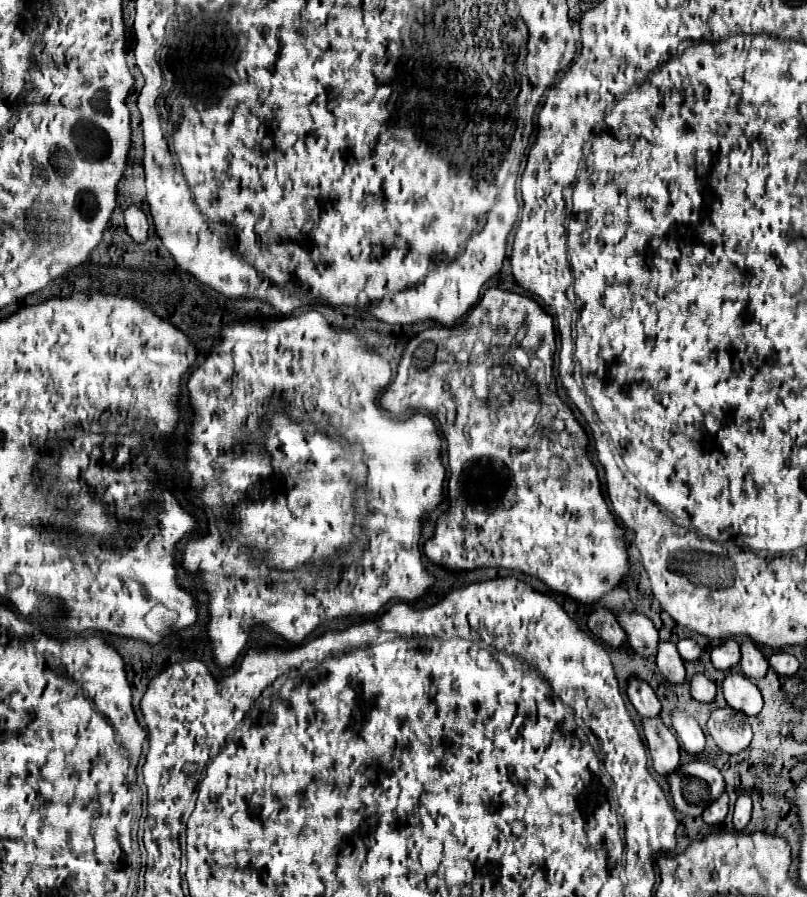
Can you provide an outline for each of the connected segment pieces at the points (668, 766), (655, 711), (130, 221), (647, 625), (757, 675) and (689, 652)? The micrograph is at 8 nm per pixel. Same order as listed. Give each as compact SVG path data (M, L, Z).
M643 719L643 733L653 757L653 767L659 775L667 777L681 765L681 751L677 737L661 719Z
M637 677L629 679L627 695L641 717L659 717L661 715L661 701L647 681L637 679Z
M131 205L125 209L125 225L127 225L127 233L137 241L137 243L143 243L147 241L147 217L145 213L137 207L137 205Z
M619 613L617 615L621 627L629 635L629 645L631 649L645 657L645 659L655 659L657 655L657 645L659 645L659 633L651 619L639 613Z
M755 643L741 645L741 663L739 665L741 665L745 677L749 677L749 679L761 679L769 669L765 655L757 649Z
M681 639L679 643L677 643L677 649L679 649L679 653L681 653L681 657L683 657L683 661L699 661L699 657L701 657L701 647L693 641L693 639Z

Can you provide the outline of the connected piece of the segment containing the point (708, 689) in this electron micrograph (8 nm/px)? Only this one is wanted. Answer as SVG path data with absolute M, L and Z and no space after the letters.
M695 675L691 679L691 695L699 703L713 703L715 701L715 683L709 681L705 675Z

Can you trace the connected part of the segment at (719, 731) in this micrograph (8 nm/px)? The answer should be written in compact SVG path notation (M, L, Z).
M729 705L723 709L715 709L709 717L707 727L709 727L711 737L723 751L741 753L749 747L751 737L753 737L751 725L749 725L749 719L745 717L745 713L735 711Z

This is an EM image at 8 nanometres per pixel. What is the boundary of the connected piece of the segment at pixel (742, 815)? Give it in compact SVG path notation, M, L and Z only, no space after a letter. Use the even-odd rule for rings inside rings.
M741 795L735 803L735 813L733 813L733 825L737 831L743 831L751 821L751 797Z

